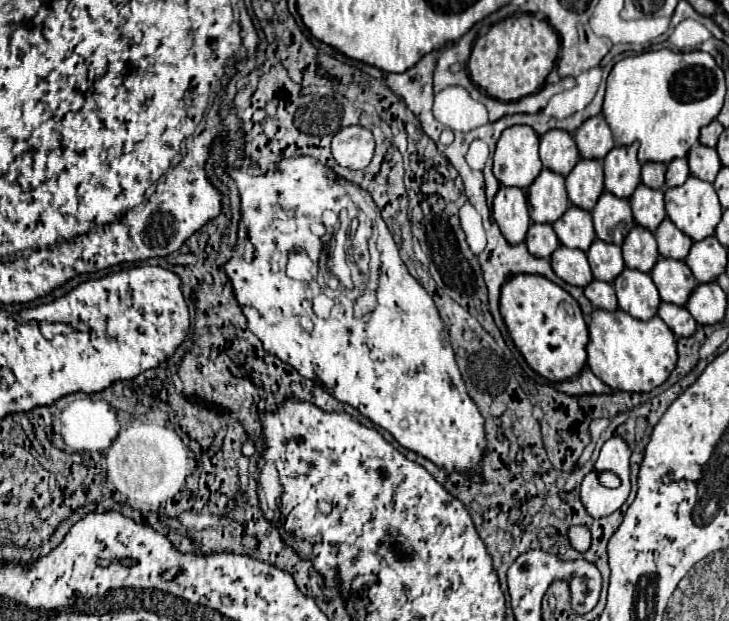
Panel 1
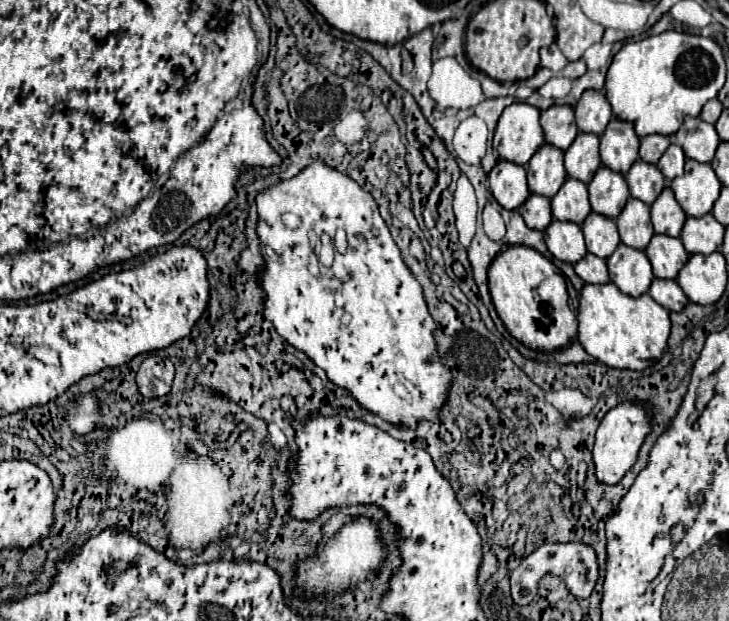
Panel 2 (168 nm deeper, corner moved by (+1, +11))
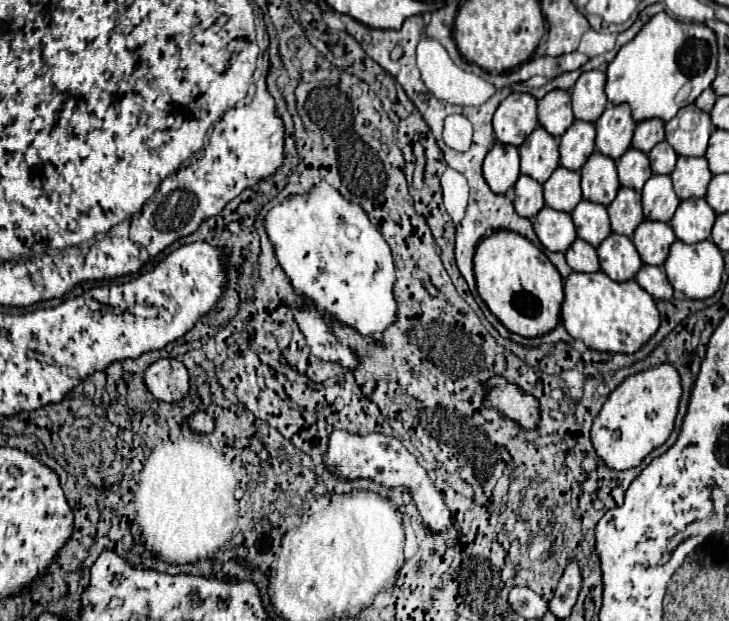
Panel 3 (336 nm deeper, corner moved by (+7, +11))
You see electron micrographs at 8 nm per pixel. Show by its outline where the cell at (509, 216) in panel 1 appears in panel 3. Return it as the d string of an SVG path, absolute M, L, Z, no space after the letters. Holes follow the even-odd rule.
M495 142L491 152L485 156L483 176L495 194L505 194L509 188L513 188L519 178L517 148Z

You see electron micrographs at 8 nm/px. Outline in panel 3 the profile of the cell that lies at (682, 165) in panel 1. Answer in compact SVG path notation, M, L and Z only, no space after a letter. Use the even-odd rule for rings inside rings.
M665 140L659 142L647 156L651 160L653 174L671 174L677 162L677 152Z

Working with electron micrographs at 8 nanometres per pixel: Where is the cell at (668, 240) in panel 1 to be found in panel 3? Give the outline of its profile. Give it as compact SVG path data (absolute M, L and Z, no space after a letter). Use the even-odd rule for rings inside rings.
M651 176L643 186L643 214L645 220L669 222L679 206L669 176Z

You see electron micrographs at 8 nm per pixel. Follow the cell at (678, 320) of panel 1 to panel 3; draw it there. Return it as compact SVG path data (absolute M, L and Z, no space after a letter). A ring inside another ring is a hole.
M643 266L637 272L635 282L647 294L651 294L655 300L671 300L673 298L673 288L671 288L671 284L667 280L667 274L659 266Z

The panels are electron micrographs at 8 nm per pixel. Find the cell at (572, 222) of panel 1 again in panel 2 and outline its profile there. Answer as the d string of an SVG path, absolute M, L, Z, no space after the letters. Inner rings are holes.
M567 178L559 192L551 198L551 210L553 218L557 220L569 220L575 224L583 224L587 214L591 212L589 198L587 198L587 186L581 180Z

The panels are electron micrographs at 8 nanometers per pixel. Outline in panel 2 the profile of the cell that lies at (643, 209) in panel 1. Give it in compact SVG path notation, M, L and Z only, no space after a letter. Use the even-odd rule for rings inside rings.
M637 160L629 168L625 178L629 184L631 196L643 200L645 204L653 204L653 200L661 194L661 190L667 184L663 174L659 172L659 168L655 164L645 164L643 160Z

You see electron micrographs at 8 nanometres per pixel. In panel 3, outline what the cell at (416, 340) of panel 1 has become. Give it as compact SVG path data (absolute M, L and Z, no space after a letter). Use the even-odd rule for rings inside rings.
M325 180L301 194L287 196L265 214L263 224L295 294L307 300L291 308L291 312L311 354L355 370L361 364L361 356L355 348L341 344L331 330L331 322L349 326L361 336L367 336L373 344L383 346L383 334L395 324L399 314L393 292L395 266L389 244L371 222L369 214Z

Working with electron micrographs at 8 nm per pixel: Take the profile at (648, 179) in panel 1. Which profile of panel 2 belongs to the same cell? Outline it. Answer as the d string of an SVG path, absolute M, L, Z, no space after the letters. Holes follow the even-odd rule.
M653 134L653 136L643 136L641 138L641 148L639 148L639 158L649 164L657 164L657 160L663 156L667 146L671 144L669 136Z

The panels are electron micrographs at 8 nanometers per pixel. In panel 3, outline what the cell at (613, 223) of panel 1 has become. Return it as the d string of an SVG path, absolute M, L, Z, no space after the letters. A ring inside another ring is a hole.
M593 152L581 168L583 198L609 206L619 190L619 178L615 162L599 152Z

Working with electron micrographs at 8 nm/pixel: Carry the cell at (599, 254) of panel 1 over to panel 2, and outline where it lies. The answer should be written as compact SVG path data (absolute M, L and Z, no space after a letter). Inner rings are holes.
M591 212L583 220L581 228L585 234L587 250L599 258L609 258L621 242L615 220L609 220L607 216L597 216L597 212Z

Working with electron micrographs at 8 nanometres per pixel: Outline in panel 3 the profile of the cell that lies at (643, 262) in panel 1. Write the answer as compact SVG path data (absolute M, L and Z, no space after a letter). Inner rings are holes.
M619 188L617 198L607 206L611 218L611 230L627 238L633 236L635 228L643 222L641 194L631 188Z

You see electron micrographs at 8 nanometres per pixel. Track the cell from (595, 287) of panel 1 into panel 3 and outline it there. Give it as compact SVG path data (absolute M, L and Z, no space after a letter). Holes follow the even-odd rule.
M579 238L575 240L575 244L571 244L571 248L565 252L565 256L567 256L567 264L571 266L573 272L585 272L585 274L599 272L597 250Z

